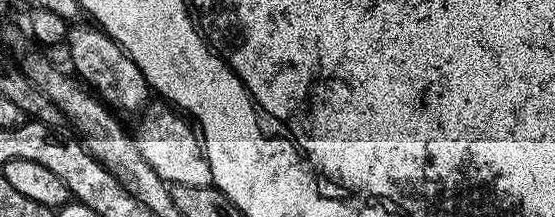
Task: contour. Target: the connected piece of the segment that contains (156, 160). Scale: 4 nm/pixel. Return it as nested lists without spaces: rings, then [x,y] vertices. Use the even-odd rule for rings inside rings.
[[[149,105],[143,111],[145,114],[140,122],[140,131],[134,134],[136,146],[146,160],[146,164],[150,164],[150,168],[154,168],[154,172],[158,172],[158,176],[162,176],[164,181],[172,186],[212,185],[212,173],[208,158],[204,154],[204,143],[194,129],[193,123],[171,105],[159,105]]]

